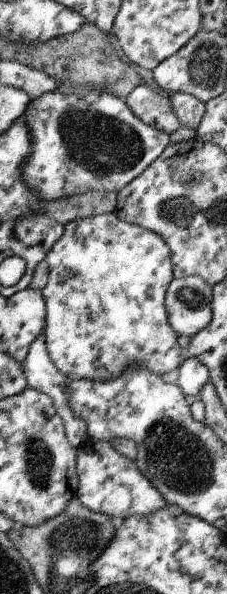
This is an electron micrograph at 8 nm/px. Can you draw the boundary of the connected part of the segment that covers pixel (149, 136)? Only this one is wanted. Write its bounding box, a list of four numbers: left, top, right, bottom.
[21,89,170,200]

